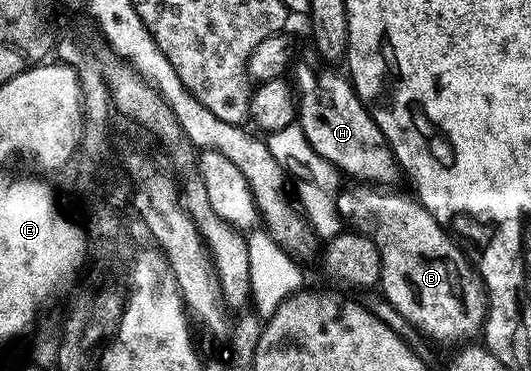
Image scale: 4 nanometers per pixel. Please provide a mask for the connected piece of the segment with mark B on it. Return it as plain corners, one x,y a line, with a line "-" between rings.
353,186
350,192
338,191
337,210
349,220
354,229
374,240
381,258
381,293
388,302
395,306
405,320
420,331
425,338
434,343
468,343
469,338
477,335
484,327
488,313
488,296
485,294
484,281
474,263
458,241
442,227
441,223
430,214
412,195
396,196
393,190
378,190
373,186

